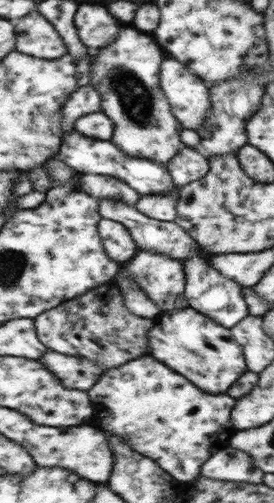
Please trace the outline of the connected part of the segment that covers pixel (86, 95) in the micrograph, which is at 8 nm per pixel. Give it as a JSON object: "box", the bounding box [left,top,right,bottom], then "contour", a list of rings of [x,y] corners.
{"box":[61,85,101,135],"contour":[[[84,85],[74,89],[70,98],[65,102],[61,114],[62,135],[75,130],[74,125],[78,117],[101,110],[101,96],[96,88]]]}

